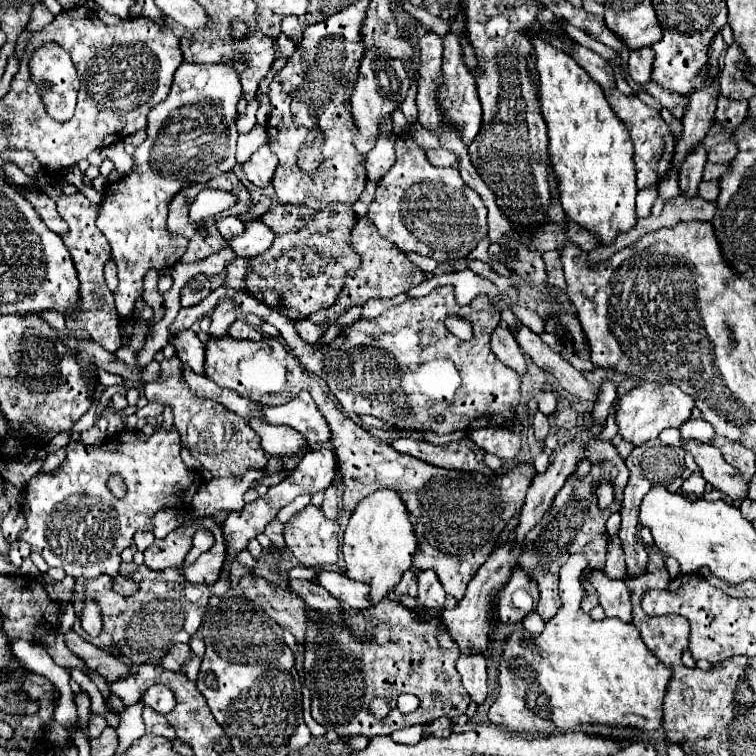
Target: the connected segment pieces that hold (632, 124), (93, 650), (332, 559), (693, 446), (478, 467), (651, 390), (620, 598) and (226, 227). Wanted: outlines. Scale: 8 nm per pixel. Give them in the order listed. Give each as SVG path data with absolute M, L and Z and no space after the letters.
M618 89L612 91L604 91L608 103L612 105L614 113L618 113L618 117L628 125L630 135L632 135L632 143L634 143L634 163L636 163L636 183L638 189L644 189L652 183L658 183L670 169L670 161L674 157L674 135L670 131L670 127L664 123L664 119L660 117L660 113L652 107L648 107L646 103L642 103L638 97L626 97L622 95Z
M68 631L66 635L66 645L72 653L76 653L78 657L82 657L86 661L86 665L94 671L98 671L108 683L114 679L124 677L124 673L128 673L128 663L124 663L124 659L116 659L110 653L98 649L96 645L84 641L80 635L76 635L74 631Z
M306 507L298 513L294 513L284 523L284 541L286 547L294 553L294 557L304 567L318 567L322 563L336 563L338 561L338 523L324 517L324 513L318 507Z
M684 439L684 451L690 453L696 461L696 465L702 471L702 477L718 491L726 493L734 501L740 501L748 493L746 481L738 475L738 471L728 465L722 457L722 453L712 447L710 443L702 443L696 439Z
M464 437L458 443L448 443L448 445L432 445L420 439L396 439L392 441L392 447L400 453L418 457L438 467L462 469L462 471L482 471L482 473L492 475L492 471L482 461L484 451L476 447L468 437Z
M642 383L632 391L618 397L616 407L616 425L620 427L620 435L624 441L632 445L640 445L648 439L656 439L668 427L680 427L694 407L694 399L684 395L678 385L656 385L656 383Z
M590 569L586 581L596 589L606 617L618 617L624 623L632 621L630 593L622 579L610 579L602 569Z
M224 217L224 219L220 219L220 221L216 223L216 227L218 227L218 231L220 231L226 239L238 237L238 235L244 233L244 231L242 231L242 221L236 219L236 217Z

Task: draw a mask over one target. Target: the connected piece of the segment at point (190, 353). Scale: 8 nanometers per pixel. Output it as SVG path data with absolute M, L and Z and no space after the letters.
M184 329L170 337L170 345L176 349L180 361L188 363L194 373L204 373L204 343L192 329Z

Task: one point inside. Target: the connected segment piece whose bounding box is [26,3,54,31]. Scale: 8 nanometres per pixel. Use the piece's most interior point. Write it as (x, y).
(41, 17)

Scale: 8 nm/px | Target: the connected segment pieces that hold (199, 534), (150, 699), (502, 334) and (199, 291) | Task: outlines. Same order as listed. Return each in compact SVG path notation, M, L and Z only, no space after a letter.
M198 529L193 537L193 545L190 552L187 554L184 564L190 565L204 552L210 550L214 545L214 537L208 529Z
M158 683L158 685L152 685L152 687L142 695L142 701L144 701L148 707L152 707L154 711L162 713L162 715L170 713L170 711L174 709L174 705L176 705L172 691L170 691L168 687L160 685L160 683Z
M496 327L494 333L492 333L492 351L494 355L508 367L516 369L520 375L526 373L526 359L518 347L518 343L514 341L510 329L504 329L504 327Z
M196 275L184 289L180 295L180 303L182 307L192 307L196 303L200 303L204 297L208 297L210 293L210 281L206 275Z

